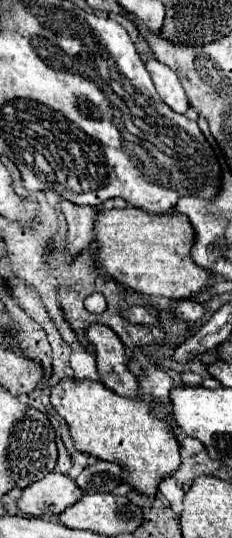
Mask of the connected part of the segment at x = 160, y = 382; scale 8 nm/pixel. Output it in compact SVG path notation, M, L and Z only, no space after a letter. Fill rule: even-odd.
M140 351L130 357L128 367L140 383L138 399L120 397L94 381L62 379L52 389L50 403L56 413L68 423L70 437L80 453L118 463L120 467L126 465L122 481L140 495L156 495L160 481L172 475L182 463L178 441L174 439L168 423L164 419L156 419L150 413L154 401L162 401L166 409L170 407L168 393L174 387L174 381L148 355L142 355Z

